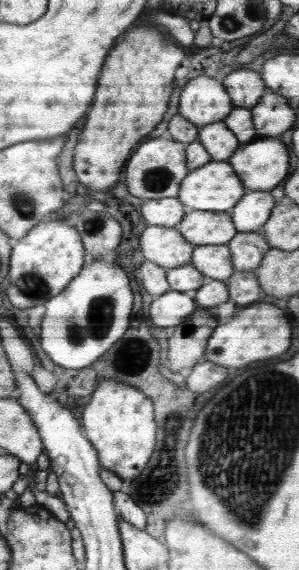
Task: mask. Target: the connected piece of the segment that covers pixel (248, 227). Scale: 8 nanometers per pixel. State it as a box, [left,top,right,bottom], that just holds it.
[229,191,275,233]

